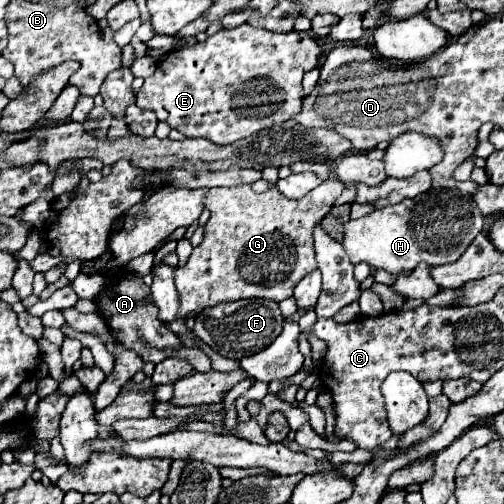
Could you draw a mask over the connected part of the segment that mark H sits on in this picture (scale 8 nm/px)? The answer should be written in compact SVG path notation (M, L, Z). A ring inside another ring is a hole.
M430 188L412 200L374 208L358 220L348 220L344 224L342 246L352 264L366 262L370 268L384 268L390 274L398 274L414 270L420 262L440 266L458 260L482 228L484 218L470 194L456 188Z

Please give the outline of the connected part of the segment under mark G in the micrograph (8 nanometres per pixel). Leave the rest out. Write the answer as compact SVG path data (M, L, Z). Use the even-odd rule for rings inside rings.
M326 180L300 200L290 200L270 188L262 194L254 192L250 184L240 184L238 188L212 188L204 196L204 206L210 210L210 220L204 226L204 240L192 250L184 268L176 268L176 286L180 292L180 318L190 312L202 312L208 306L220 302L232 302L242 298L270 298L282 302L292 296L296 284L312 270L316 270L312 228L322 216L328 214L334 200L342 194L344 186L340 180Z

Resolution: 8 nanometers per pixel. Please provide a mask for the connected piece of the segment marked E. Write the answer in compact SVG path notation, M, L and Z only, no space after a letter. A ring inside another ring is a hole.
M242 24L240 28L234 28L234 30L224 30L222 28L214 36L208 36L206 42L196 42L194 46L186 46L186 48L178 48L178 50L168 52L164 56L164 60L158 62L156 72L148 80L144 80L144 86L136 94L136 106L154 110L156 116L158 116L158 120L168 122L170 128L182 132L188 138L206 138L206 140L210 140L214 144L232 144L232 142L236 142L240 138L248 138L248 136L252 136L252 134L256 134L260 130L264 130L264 128L270 128L274 124L280 124L284 120L290 120L292 114L300 112L300 104L302 104L302 96L304 96L302 74L304 74L304 70L310 70L310 68L314 68L318 64L318 56L320 56L320 48L318 48L316 40L308 36L308 32L296 32L296 30L292 30L292 32L286 32L286 34L278 34L278 32L268 32L264 28L252 28L248 24Z

